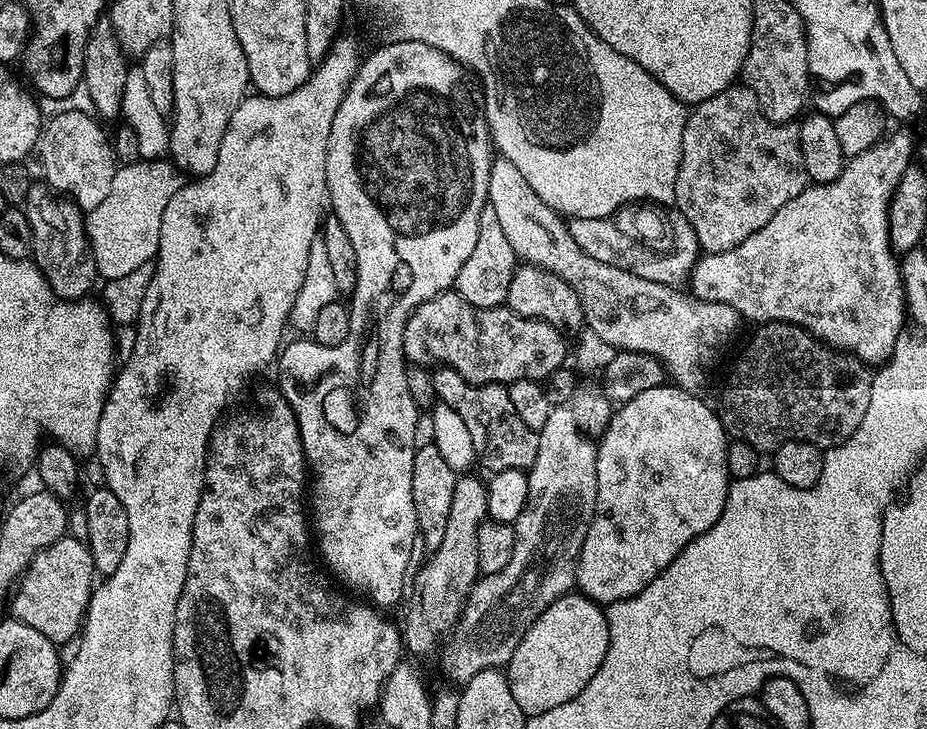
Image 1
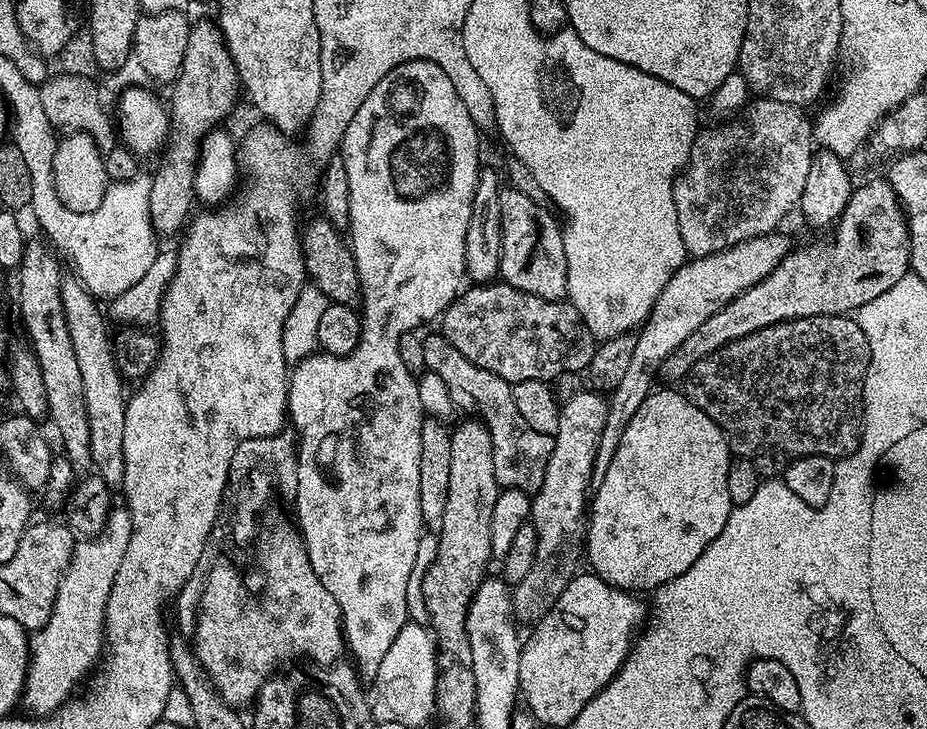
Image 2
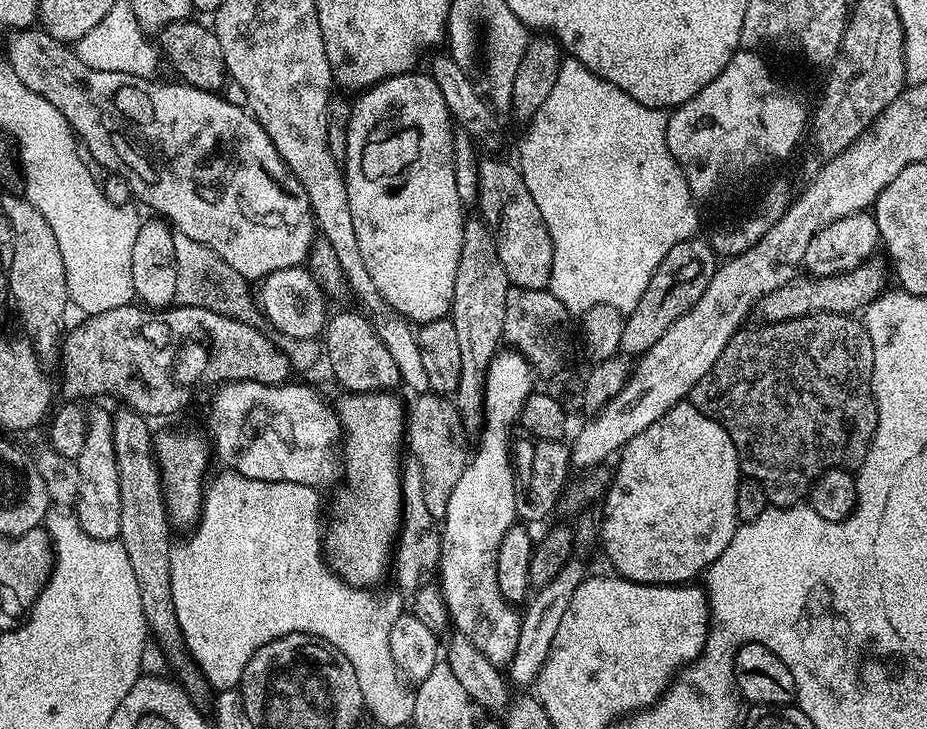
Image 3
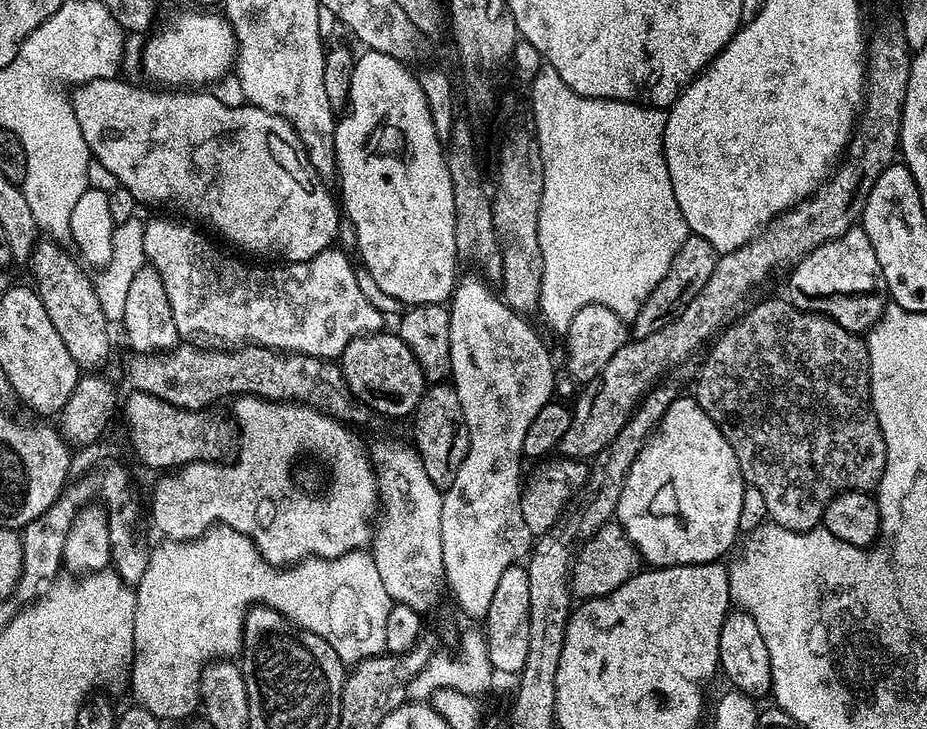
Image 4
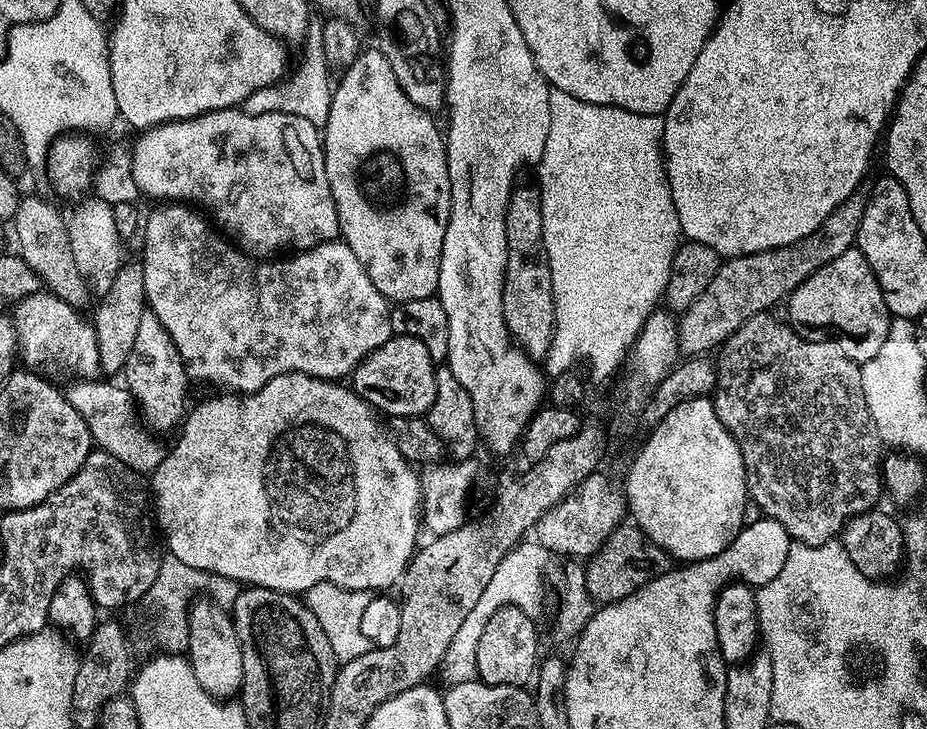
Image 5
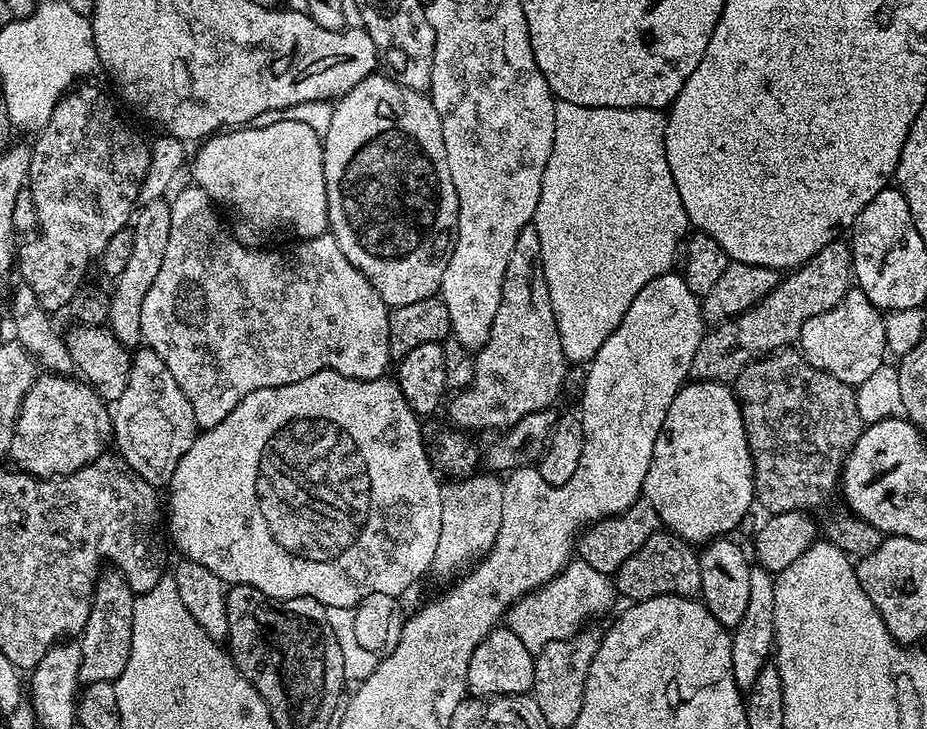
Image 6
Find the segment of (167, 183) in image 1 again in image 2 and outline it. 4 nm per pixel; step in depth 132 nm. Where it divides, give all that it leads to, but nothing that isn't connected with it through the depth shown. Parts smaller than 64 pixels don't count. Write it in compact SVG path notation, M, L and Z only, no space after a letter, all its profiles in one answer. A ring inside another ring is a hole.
M30 172L30 178L33 182L31 211L34 210L41 228L52 238L51 243L58 244L70 258L77 269L75 275L80 283L97 299L111 300L118 297L140 280L154 263L160 246L156 244L158 234L153 230L150 218L152 180L147 173L141 172L134 178L127 179L126 182L111 181L105 190L100 207L88 213L72 212L65 208L57 196L53 179L44 180L44 176L36 176L36 172Z

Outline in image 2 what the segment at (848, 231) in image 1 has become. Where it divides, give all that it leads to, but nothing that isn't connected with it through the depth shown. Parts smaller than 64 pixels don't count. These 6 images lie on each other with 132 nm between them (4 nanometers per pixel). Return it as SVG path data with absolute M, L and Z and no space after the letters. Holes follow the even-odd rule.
M780 235L754 236L751 240L744 240L724 252L689 259L671 276L670 282L663 287L662 294L656 296L651 314L637 333L633 357L630 358L625 376L615 390L609 393L607 399L606 421L599 436L598 450L595 452L592 467L593 489L602 486L602 478L606 478L610 461L614 458L624 429L652 391L654 386L652 382L654 378L656 379L654 369L659 367L659 364L673 353L706 318L712 317L718 309L726 306L734 298L738 298L745 290L757 284L762 278L766 278L777 268L780 261L790 252L787 238Z

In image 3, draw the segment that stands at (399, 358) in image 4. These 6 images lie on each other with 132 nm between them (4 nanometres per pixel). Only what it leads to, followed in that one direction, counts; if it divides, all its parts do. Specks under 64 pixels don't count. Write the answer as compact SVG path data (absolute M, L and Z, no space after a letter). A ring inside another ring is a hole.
M340 312L329 319L322 334L322 352L327 358L336 380L349 393L386 392L400 384L400 374L390 350L376 333L367 315L356 312Z

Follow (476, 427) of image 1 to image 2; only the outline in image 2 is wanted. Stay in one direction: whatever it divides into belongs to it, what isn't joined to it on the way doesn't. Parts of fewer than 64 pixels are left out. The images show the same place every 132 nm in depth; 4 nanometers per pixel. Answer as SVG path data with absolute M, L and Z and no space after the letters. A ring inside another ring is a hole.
M444 335L423 337L423 357L425 369L438 374L450 390L450 398L457 409L464 414L471 414L481 420L490 434L492 457L494 458L494 478L501 489L513 488L529 494L535 494L542 486L542 478L546 478L546 466L550 454L554 450L554 437L550 434L538 434L538 430L530 430L526 426L522 414L514 407L512 385L498 374L490 374L490 370L482 370L482 366L474 366L466 354L454 350Z

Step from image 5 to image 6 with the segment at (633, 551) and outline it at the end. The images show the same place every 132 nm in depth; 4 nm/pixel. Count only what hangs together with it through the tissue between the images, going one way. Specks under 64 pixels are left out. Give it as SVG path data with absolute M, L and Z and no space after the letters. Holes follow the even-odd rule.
M661 530L650 534L626 562L614 574L615 591L625 596L625 601L649 600L659 596L699 597L702 578L700 561L693 545L675 536L672 532Z

